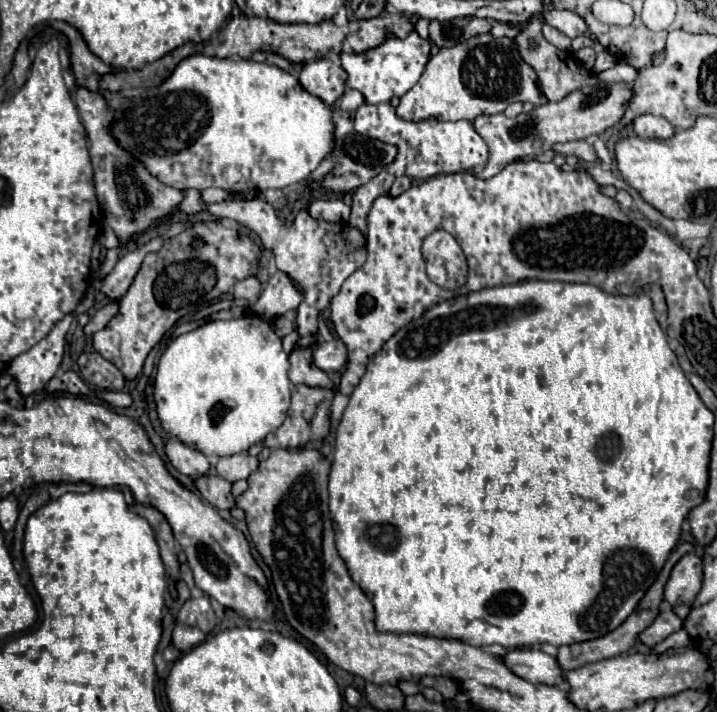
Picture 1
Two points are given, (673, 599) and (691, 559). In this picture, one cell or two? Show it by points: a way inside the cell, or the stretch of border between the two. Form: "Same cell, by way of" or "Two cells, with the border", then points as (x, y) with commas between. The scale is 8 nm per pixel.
Same cell, by way of (673, 594), (681, 583)

